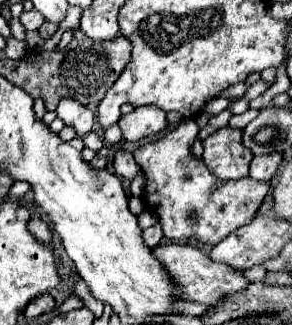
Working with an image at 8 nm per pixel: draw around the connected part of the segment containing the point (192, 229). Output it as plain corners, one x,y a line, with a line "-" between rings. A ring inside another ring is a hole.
195,117
181,119
181,123
173,131
165,133
161,139
137,147
133,151
133,157
147,179
141,199
159,217
163,235
169,239
195,237
201,243
217,245
229,233
253,221
257,209
261,207
269,191
269,183
255,181
251,177
219,183
209,173
205,163
199,157
195,157
191,151
191,145
197,139
197,133
199,133
199,127
195,123
-
191,211
197,213
195,223
187,221
187,215

